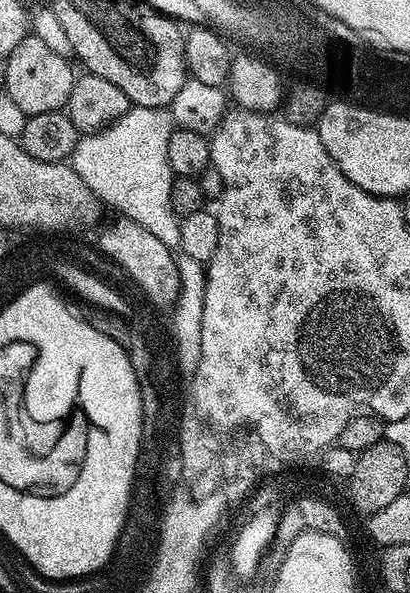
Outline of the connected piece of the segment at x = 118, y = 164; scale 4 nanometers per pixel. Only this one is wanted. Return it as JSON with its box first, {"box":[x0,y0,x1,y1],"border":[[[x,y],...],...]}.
{"box":[72,105,180,233],"border":[[[136,105],[97,132],[79,136],[72,154],[72,166],[93,196],[151,233],[152,227],[170,231],[180,220],[174,209],[175,175],[168,163],[168,139],[172,132],[169,108]]]}

